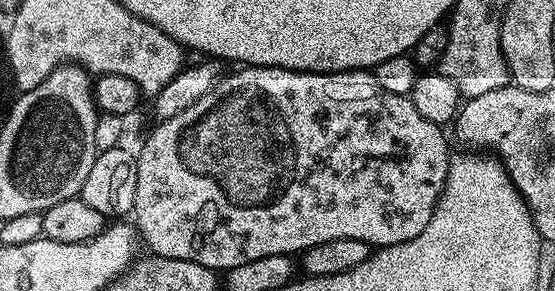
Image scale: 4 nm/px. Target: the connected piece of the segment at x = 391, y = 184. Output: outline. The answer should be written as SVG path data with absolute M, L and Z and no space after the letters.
M240 66L224 74L223 78L201 101L193 101L189 109L181 109L177 117L156 122L147 135L143 148L137 151L137 197L133 223L138 234L147 242L147 251L161 257L181 261L197 261L197 265L212 267L216 273L226 273L245 261L274 255L298 256L313 245L334 241L340 237L354 237L365 241L372 249L392 247L417 237L429 225L435 207L443 196L447 174L451 168L453 151L447 148L444 128L433 121L425 121L417 113L413 101L406 95L388 93L377 85L370 70L361 71L290 71L284 67Z

